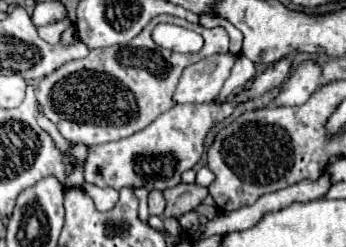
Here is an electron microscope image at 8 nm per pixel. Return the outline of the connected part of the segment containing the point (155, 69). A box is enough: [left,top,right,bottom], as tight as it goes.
[36,16,228,146]

